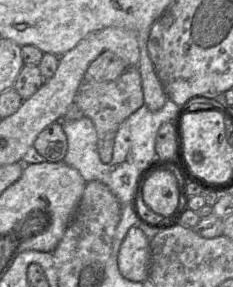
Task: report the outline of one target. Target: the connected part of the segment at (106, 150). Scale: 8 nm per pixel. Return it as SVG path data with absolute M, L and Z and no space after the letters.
M138 66L127 67L120 77L108 82L85 82L79 87L75 103L84 116L89 117L96 128L98 152L103 163L109 163L113 156L114 140L120 124L144 105L142 80Z

